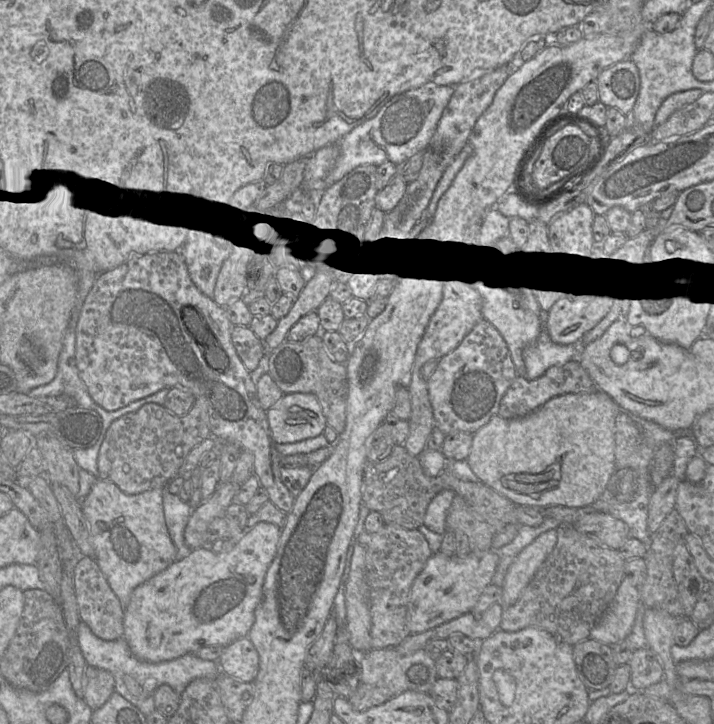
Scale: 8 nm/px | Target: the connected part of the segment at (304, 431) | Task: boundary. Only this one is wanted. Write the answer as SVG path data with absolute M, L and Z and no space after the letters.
M288 393L266 410L274 444L294 443L323 434L328 425L312 393Z

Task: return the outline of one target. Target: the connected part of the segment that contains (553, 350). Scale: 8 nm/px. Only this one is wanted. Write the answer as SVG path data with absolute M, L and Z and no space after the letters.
M543 329L537 340L523 351L525 370L521 376L536 379L552 366L561 366L577 360L582 344L562 345L554 343Z

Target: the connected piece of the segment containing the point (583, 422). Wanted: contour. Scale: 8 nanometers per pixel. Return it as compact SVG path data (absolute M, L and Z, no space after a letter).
M597 390L592 393L567 393L556 396L542 405L540 408L527 415L507 419L499 415L493 416L490 421L473 433L473 441L469 455L466 459L470 468L481 482L502 494L517 505L528 505L544 508L552 505L566 507L583 507L597 501L606 490L610 478L616 471L615 466L615 419L622 409L605 392Z

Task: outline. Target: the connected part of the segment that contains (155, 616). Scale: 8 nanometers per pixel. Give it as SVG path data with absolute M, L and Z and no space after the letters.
M259 522L254 527L245 530L244 533L236 540L235 546L229 552L216 553L207 545L192 550L188 556L176 560L165 570L137 586L132 591L130 599L125 606L124 633L122 637L127 642L133 655L144 661L159 663L176 659L184 654L193 654L196 650L206 646L220 645L225 647L239 638L247 637L249 630L255 621L255 609L262 600L265 575L276 554L280 535L281 528L279 526L272 523Z

